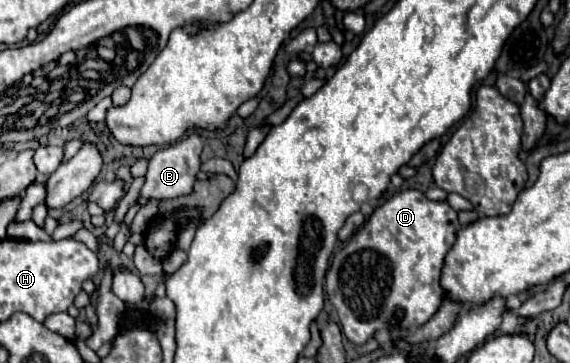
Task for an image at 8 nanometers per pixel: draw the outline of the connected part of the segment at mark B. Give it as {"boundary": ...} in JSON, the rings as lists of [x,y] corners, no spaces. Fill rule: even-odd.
{"boundary":[[[189,135],[183,141],[177,141],[173,145],[167,145],[165,149],[159,149],[151,159],[145,173],[145,183],[139,191],[139,205],[147,205],[149,201],[165,201],[165,199],[177,199],[181,195],[191,195],[193,185],[197,181],[197,173],[201,171],[201,149],[203,141],[199,135]]]}

